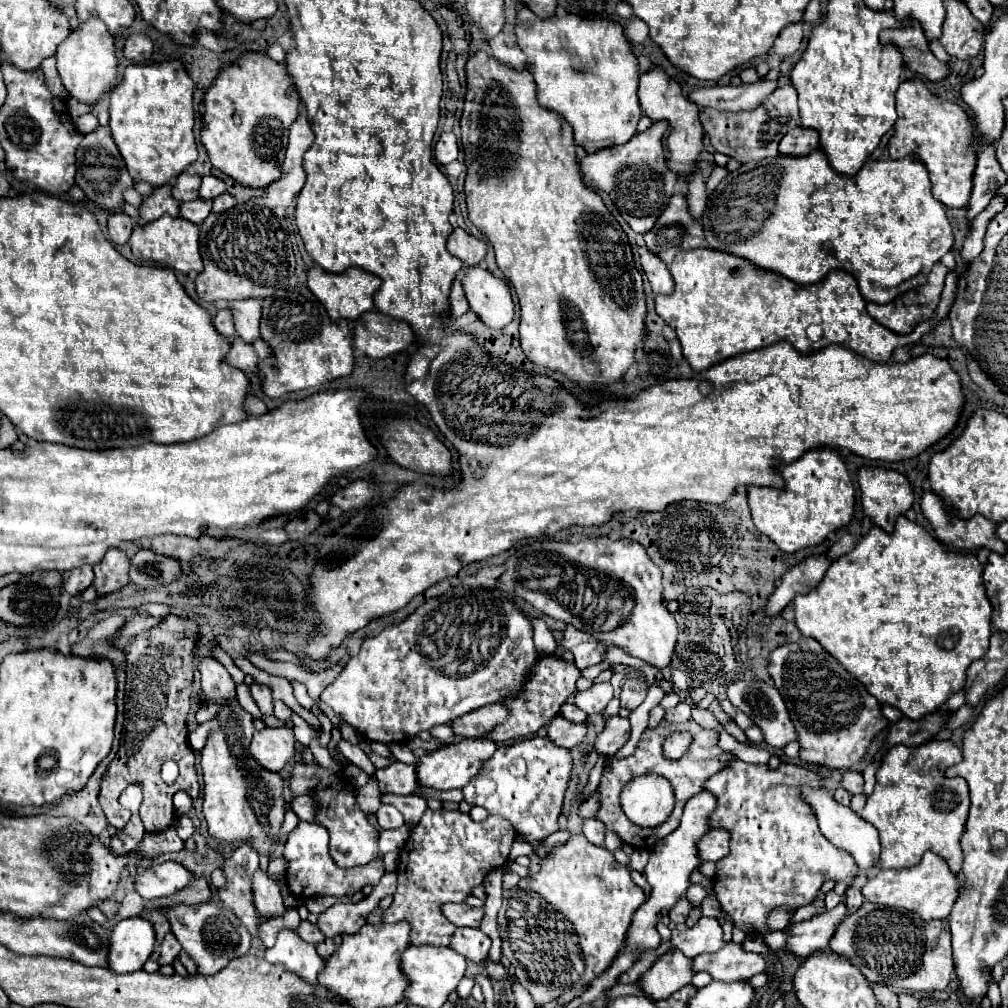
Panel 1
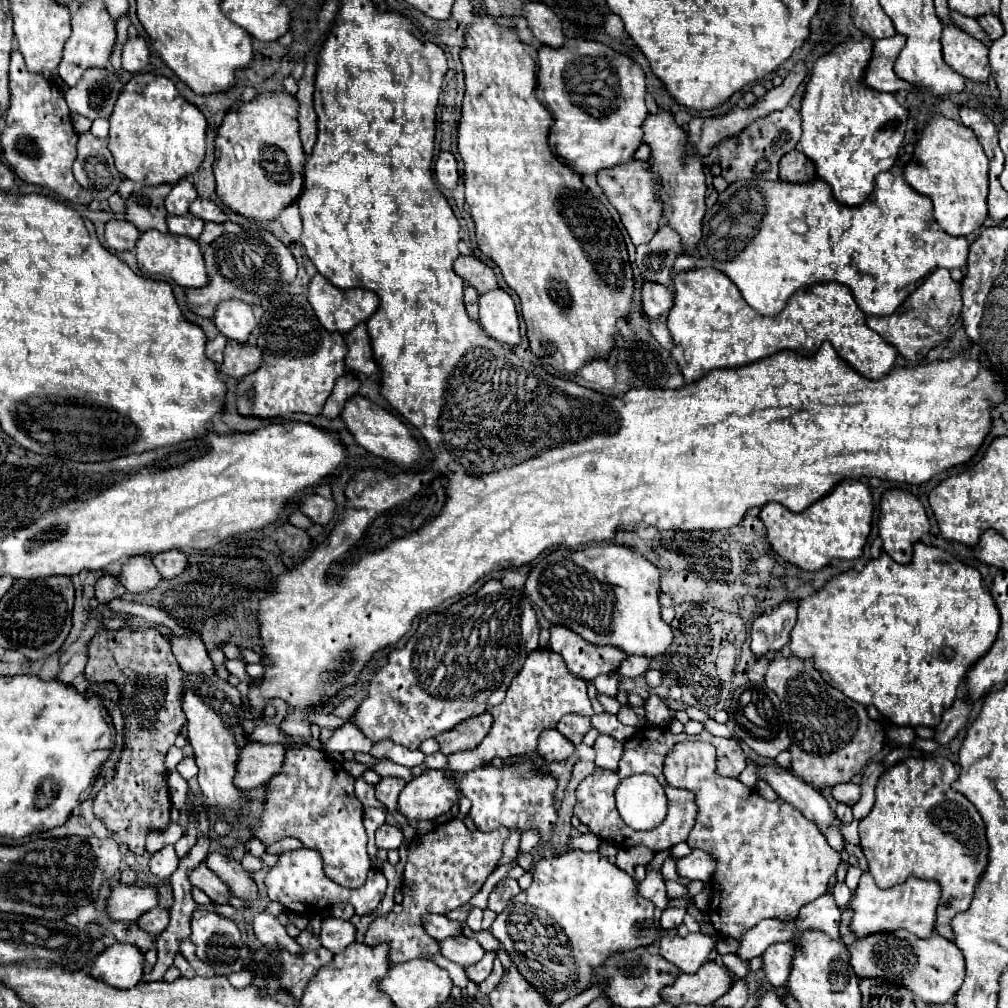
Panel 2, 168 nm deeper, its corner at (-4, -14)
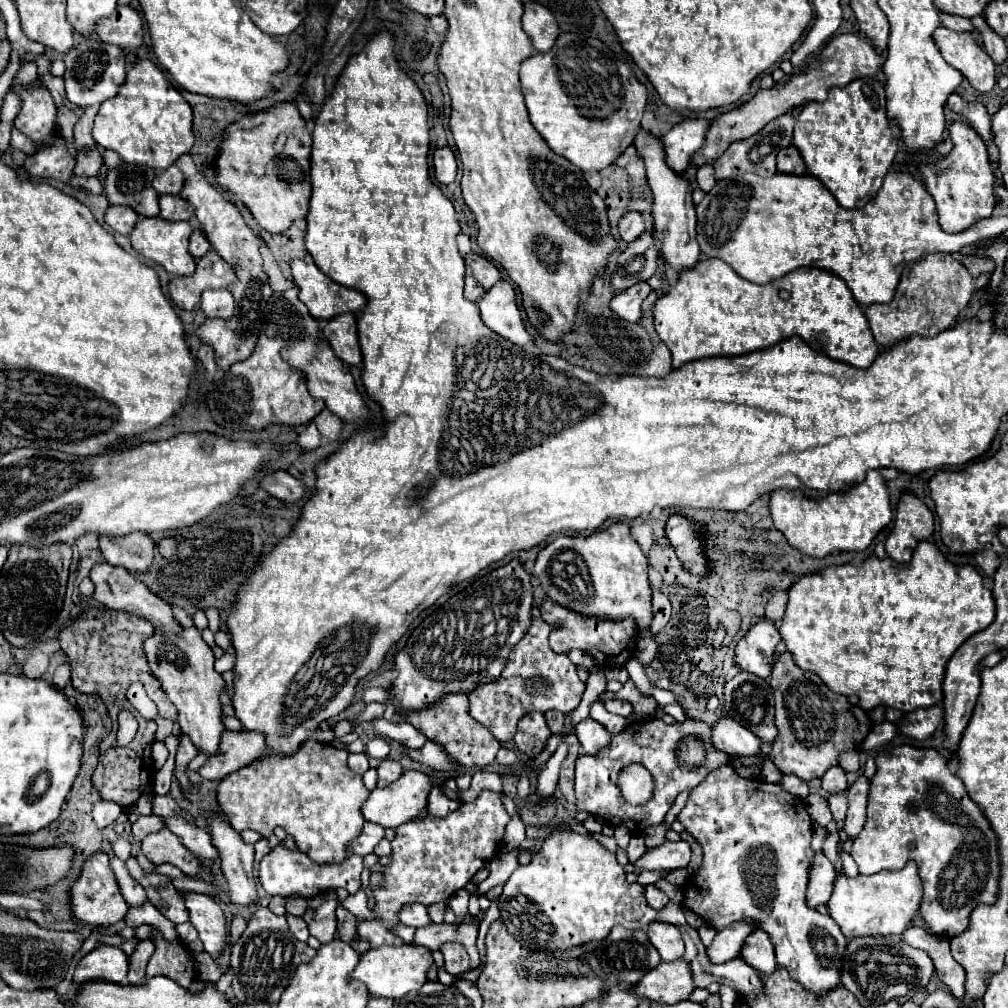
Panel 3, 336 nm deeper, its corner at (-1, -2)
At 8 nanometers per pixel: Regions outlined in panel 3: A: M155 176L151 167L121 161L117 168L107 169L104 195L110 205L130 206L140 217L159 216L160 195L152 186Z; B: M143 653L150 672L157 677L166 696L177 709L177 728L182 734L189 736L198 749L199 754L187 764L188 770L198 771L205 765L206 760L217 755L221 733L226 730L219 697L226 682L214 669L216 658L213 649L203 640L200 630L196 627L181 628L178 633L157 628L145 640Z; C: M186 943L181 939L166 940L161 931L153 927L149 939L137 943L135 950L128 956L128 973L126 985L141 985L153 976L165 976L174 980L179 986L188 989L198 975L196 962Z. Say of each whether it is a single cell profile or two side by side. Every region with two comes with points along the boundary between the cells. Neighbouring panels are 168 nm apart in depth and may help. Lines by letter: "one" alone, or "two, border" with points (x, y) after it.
A: one
B: one
C: two, border (149, 938), (153, 944), (153, 950), (146, 963), (146, 978)

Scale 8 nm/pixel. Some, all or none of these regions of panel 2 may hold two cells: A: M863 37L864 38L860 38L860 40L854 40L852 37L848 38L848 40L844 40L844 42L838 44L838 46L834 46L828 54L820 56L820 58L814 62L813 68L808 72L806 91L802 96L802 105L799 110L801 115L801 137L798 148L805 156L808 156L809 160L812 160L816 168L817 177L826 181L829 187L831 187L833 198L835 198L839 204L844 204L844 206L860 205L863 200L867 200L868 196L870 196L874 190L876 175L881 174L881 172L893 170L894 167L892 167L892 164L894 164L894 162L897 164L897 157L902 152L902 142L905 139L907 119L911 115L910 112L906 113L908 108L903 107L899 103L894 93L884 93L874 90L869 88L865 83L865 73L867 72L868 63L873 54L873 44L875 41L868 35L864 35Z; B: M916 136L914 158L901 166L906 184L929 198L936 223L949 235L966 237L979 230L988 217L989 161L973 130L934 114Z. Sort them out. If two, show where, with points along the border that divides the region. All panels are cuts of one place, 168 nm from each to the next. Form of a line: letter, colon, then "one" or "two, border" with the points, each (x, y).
A: one
B: one

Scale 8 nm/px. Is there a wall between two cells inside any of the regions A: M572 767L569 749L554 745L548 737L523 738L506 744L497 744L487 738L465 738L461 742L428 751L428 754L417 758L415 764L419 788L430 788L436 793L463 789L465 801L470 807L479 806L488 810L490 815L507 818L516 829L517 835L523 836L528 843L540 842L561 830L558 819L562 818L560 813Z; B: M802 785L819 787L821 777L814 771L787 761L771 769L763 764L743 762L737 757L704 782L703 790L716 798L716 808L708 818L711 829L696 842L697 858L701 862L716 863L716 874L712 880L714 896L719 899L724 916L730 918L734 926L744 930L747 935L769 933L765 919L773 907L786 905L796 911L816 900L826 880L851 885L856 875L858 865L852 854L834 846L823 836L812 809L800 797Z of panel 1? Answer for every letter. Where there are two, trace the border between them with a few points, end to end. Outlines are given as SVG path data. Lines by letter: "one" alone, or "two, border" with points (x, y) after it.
A: two, border (498, 744), (493, 753), (480, 766), (475, 777), (462, 788)
B: two, border (711, 829), (723, 828), (728, 832), (728, 852), (718, 861), (714, 862)

